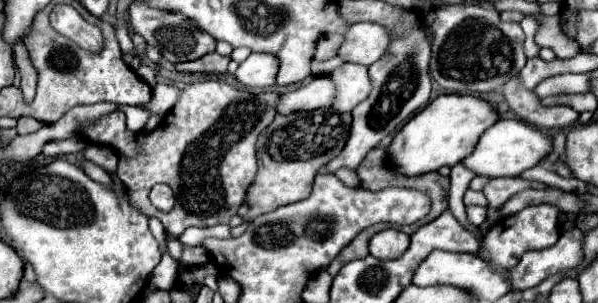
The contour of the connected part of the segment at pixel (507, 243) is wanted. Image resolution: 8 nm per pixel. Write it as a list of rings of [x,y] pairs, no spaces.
[[[539,204],[539,206],[527,206],[515,216],[501,218],[485,234],[481,244],[481,258],[509,270],[519,262],[519,256],[523,256],[523,252],[553,246],[559,238],[559,214],[561,210],[555,208],[553,204]]]

